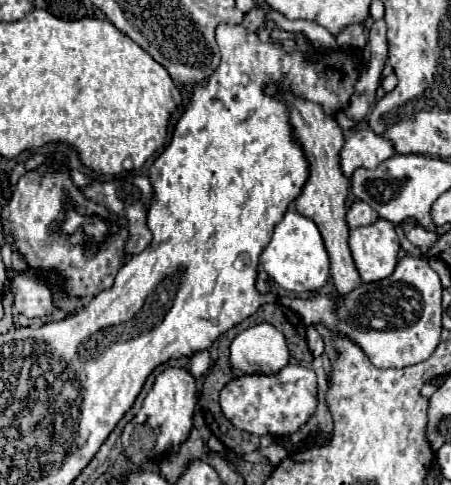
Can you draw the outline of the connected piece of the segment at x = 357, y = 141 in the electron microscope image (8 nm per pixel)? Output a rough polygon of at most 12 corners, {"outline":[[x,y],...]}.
{"outline":[[361,128],[347,136],[341,170],[375,168],[395,154],[391,140]]}

